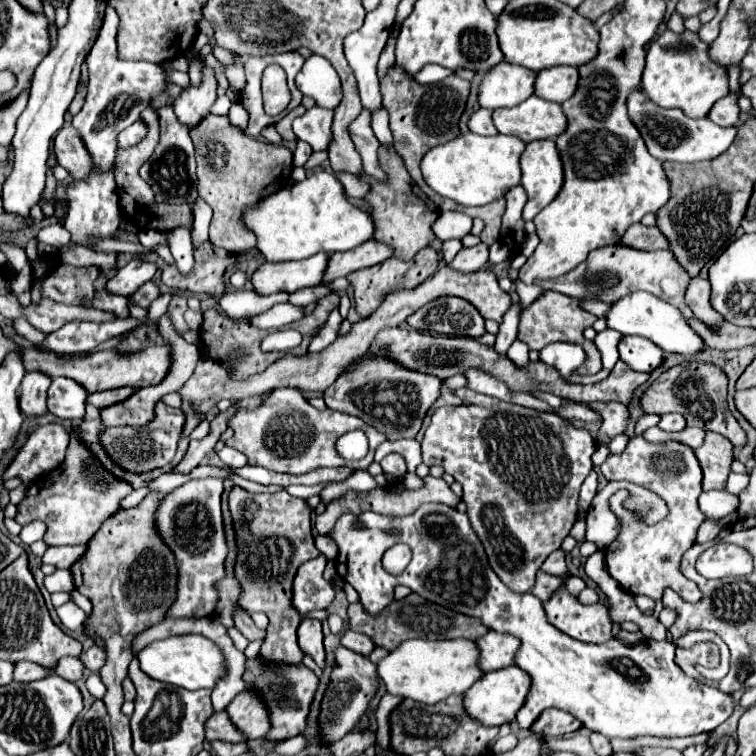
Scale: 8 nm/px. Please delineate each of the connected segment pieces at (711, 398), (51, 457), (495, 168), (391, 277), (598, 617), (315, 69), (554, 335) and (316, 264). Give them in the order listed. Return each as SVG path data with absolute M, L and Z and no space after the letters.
M684 363L660 375L660 379L642 395L642 409L646 413L656 415L680 413L686 417L688 425L724 435L726 439L732 441L732 445L738 451L738 447L746 445L746 433L730 413L726 395L728 395L728 377L724 375L724 371L720 371L720 367L710 363Z
M60 423L38 425L18 449L16 457L2 475L2 481L18 477L22 485L32 485L40 475L56 469L68 447L68 433Z
M466 133L456 137L452 143L428 151L422 159L422 177L436 193L454 199L460 205L488 205L504 197L512 187L520 185L520 157L524 147L524 141L502 133L494 137Z
M424 247L420 249L414 259L410 261L402 261L398 257L390 257L386 259L384 263L378 263L374 267L366 267L366 269L358 269L354 273L350 273L346 279L352 283L354 287L354 299L356 299L356 311L358 315L364 319L368 317L372 311L376 311L380 307L380 303L384 301L384 297L388 293L394 293L394 291L402 291L402 289L414 289L418 287L420 283L424 283L430 275L434 275L438 271L438 263L440 263L440 257L438 257L438 251L434 247Z
M564 585L556 595L544 603L548 621L584 643L604 643L612 637L612 621L608 619L608 607L601 603L582 605L576 597L566 593Z
M310 55L304 61L300 73L296 75L296 87L304 95L312 97L320 107L336 109L336 103L340 103L340 79L328 59L320 55Z
M544 291L532 305L528 305L522 311L518 339L524 341L530 349L536 349L536 351L540 351L542 347L546 347L548 343L554 343L554 341L578 343L582 347L588 347L590 341L584 339L582 331L586 327L590 327L596 319L598 319L596 315L592 315L592 313L588 313L580 307L580 299L574 299L574 297L556 293L556 291Z
M316 253L308 259L300 261L282 261L282 263L264 263L258 267L258 271L252 277L252 285L260 295L272 295L272 293L294 293L304 287L316 287L322 283L322 275L328 267L328 253Z

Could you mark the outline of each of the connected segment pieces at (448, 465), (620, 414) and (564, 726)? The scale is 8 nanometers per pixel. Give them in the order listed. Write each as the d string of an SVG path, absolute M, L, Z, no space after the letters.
M458 389L454 391L462 401L466 401L468 405L444 405L444 407L438 407L432 415L432 421L424 433L424 439L422 439L422 457L424 457L424 463L426 465L442 465L446 469L446 473L450 473L464 489L464 497L462 501L466 503L468 507L468 517L470 517L470 523L478 535L478 539L482 541L484 549L486 549L486 555L488 555L488 561L490 561L490 567L496 571L496 575L516 593L528 593L532 587L534 587L534 577L536 577L536 571L540 569L540 565L546 561L546 557L560 549L560 543L564 541L564 537L570 533L574 521L578 519L578 493L580 493L580 485L582 481L588 477L588 473L592 471L592 453L596 449L596 441L588 435L588 431L584 429L576 429L574 425L566 423L564 419L560 419L558 415L554 413L542 413L542 411L532 411L532 409L524 409L520 405L512 405L512 403L504 403L504 401L498 401L498 399L492 399L488 405L470 405L470 403L476 403L478 401L478 393L470 391L470 389Z
M616 401L592 402L590 407L594 407L603 418L598 432L599 442L604 441L609 444L615 436L624 432L629 420L629 411L624 404Z
M546 709L540 719L532 725L532 733L534 735L544 735L544 737L562 737L566 733L578 731L582 727L582 723L560 709Z

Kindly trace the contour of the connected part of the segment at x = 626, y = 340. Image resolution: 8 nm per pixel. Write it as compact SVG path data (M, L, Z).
M622 337L618 349L620 359L624 359L624 363L628 363L634 371L652 373L664 363L664 351L644 337Z

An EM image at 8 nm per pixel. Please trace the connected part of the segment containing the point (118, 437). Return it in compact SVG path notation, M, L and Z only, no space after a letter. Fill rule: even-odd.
M162 401L156 403L156 419L152 423L148 423L148 427L140 427L140 429L132 429L132 427L114 427L114 429L106 429L102 435L102 445L106 447L108 455L118 461L124 469L128 471L152 471L158 467L164 467L172 461L178 441L182 437L182 427L184 427L186 415L182 409L172 409L168 405L164 405Z

